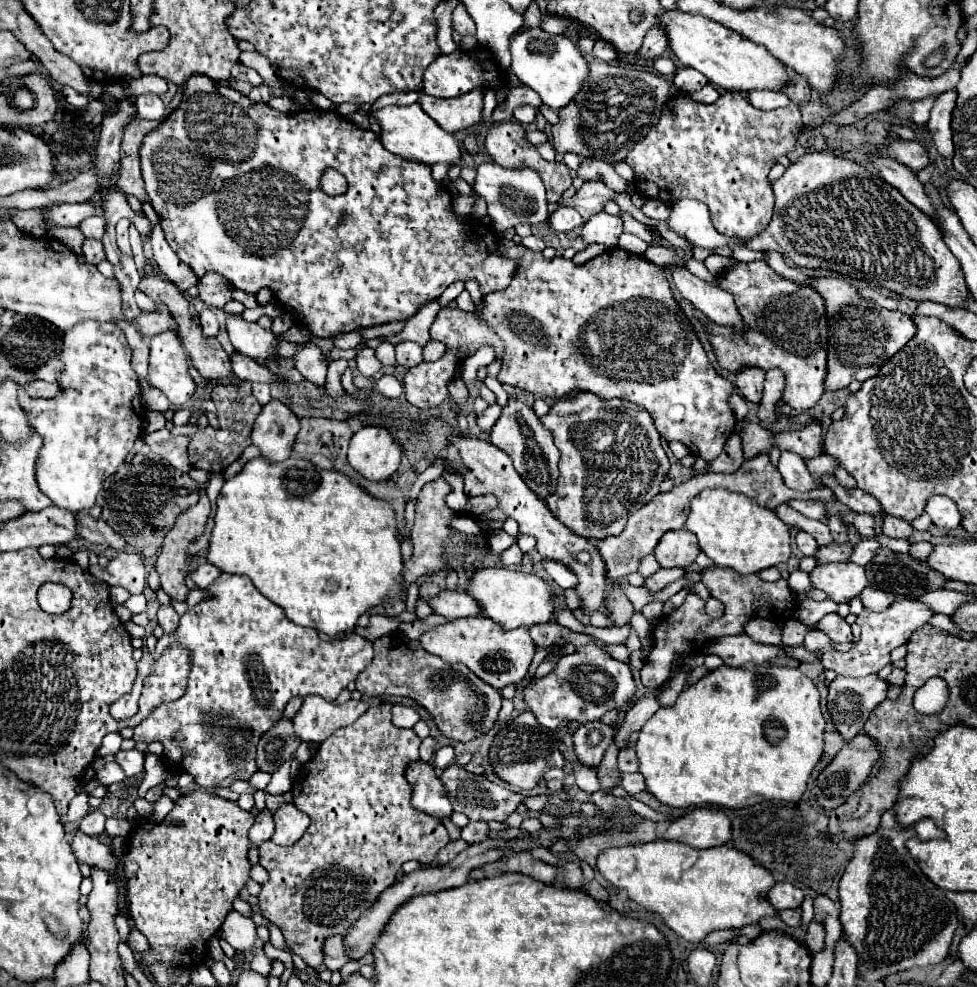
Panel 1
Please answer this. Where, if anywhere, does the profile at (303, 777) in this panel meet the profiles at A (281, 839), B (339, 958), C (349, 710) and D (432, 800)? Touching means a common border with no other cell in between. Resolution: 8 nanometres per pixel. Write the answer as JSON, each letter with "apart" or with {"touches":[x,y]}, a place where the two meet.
{"A":{"touches":[303,834]},"B":{"touches":[324,943]},"C":{"touches":[346,725]},"D":{"touches":[412,792]}}

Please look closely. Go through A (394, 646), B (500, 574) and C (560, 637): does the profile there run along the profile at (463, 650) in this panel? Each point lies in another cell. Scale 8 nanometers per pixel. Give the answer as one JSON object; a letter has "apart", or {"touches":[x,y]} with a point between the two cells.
{"A":{"touches":[458,662]},"B":{"touches":[499,625]},"C":{"touches":[531,638]}}

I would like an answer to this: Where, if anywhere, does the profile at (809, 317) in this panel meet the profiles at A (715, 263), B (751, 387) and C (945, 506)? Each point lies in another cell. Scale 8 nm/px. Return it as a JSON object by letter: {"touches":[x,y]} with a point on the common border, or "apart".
{"A":{"touches":[726,269]},"B":{"touches":[751,367]},"C":"apart"}

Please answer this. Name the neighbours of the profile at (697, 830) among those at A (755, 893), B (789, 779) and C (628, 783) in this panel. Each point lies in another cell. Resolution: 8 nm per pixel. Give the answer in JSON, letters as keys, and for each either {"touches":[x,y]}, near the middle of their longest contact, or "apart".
{"A":{"touches":[694,847]},"B":{"touches":[709,805]},"C":"apart"}

